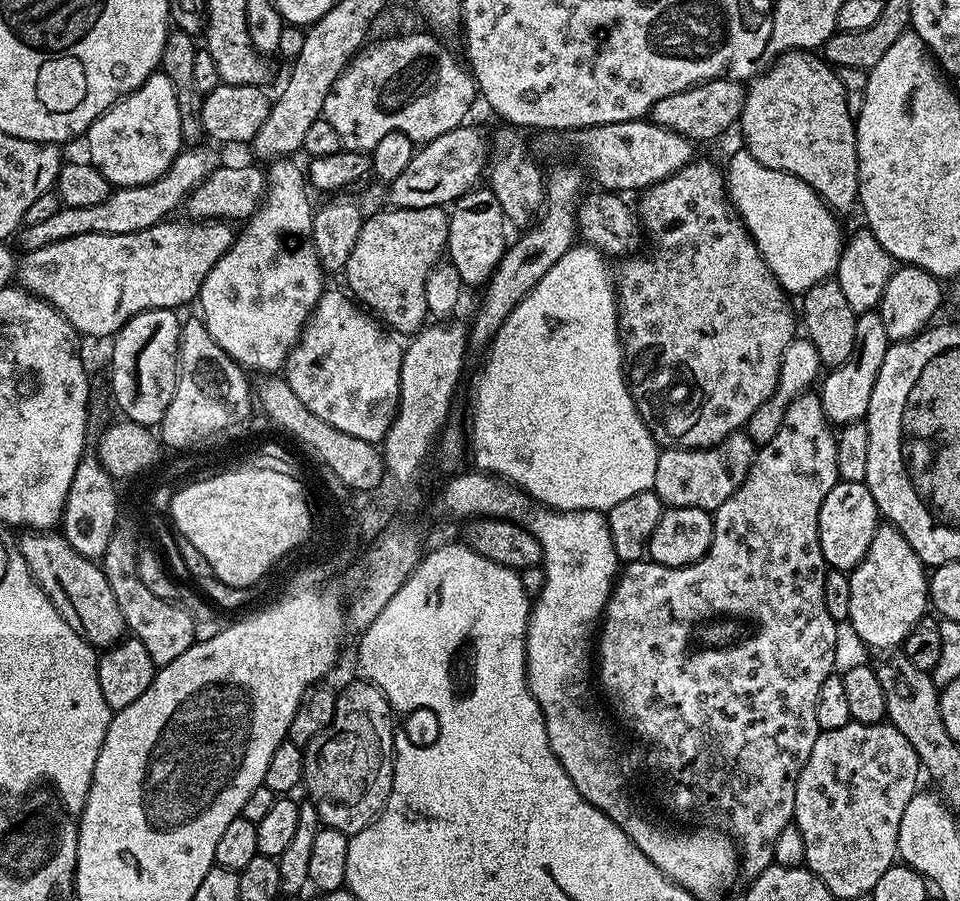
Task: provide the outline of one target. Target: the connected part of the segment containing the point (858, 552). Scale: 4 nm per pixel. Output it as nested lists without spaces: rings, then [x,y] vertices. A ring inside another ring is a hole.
[[[837,480],[836,485],[826,494],[822,510],[818,514],[818,538],[822,546],[825,565],[837,572],[851,572],[862,562],[870,542],[874,538],[882,517],[876,509],[874,494],[870,494],[864,482]]]

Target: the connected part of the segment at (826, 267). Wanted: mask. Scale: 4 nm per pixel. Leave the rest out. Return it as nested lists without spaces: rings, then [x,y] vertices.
[[[746,150],[739,151],[729,158],[728,168],[726,167],[727,198],[734,205],[736,215],[744,221],[744,227],[752,233],[752,240],[759,245],[766,266],[770,266],[774,278],[785,293],[806,293],[810,286],[829,279],[838,266],[846,236],[845,233],[840,233],[840,224],[836,221],[839,220],[837,213],[806,182],[782,170],[762,166],[762,162],[758,162]]]

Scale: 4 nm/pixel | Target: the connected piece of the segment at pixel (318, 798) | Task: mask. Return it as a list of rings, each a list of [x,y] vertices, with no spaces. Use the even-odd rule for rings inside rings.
[[[359,682],[360,684],[352,684],[349,688],[340,688],[336,698],[336,709],[334,710],[334,718],[332,725],[325,731],[324,735],[318,740],[311,740],[304,748],[304,778],[302,781],[303,787],[308,787],[307,794],[313,806],[317,808],[317,813],[320,816],[321,825],[333,828],[339,832],[361,832],[367,824],[371,824],[373,820],[379,816],[380,811],[384,809],[386,798],[392,789],[392,766],[394,763],[394,731],[392,732],[392,716],[394,717],[394,709],[388,703],[388,699],[384,697],[384,692],[376,687],[375,684],[367,682]]]

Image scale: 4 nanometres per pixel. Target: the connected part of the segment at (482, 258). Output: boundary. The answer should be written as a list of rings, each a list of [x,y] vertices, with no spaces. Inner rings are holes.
[[[477,186],[471,192],[456,199],[448,212],[448,246],[447,259],[458,270],[466,286],[483,285],[492,277],[498,262],[504,257],[506,239],[504,240],[506,221],[498,198],[494,198],[491,188]]]

